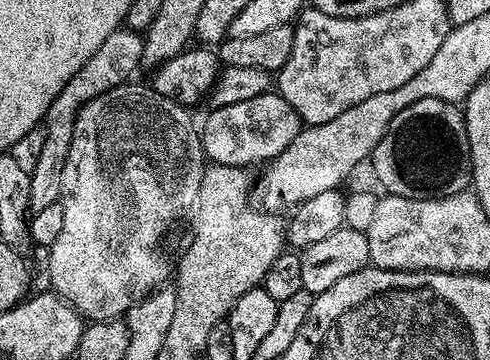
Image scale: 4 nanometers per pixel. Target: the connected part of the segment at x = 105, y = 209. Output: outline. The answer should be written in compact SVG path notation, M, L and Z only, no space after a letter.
M131 80L125 86L112 88L112 92L104 92L104 96L96 96L78 114L76 128L72 132L72 144L68 148L68 160L64 164L64 176L62 177L61 204L64 208L64 224L60 236L56 236L56 244L48 248L50 259L46 262L46 270L50 273L49 289L58 294L69 304L83 319L90 322L113 322L121 319L140 300L158 289L163 281L162 269L166 262L162 259L162 241L166 233L185 216L195 209L202 183L202 171L204 169L204 155L202 153L202 140L199 127L194 126L190 119L191 111L170 98L160 96L160 92L154 90L153 85L137 86L137 81Z

